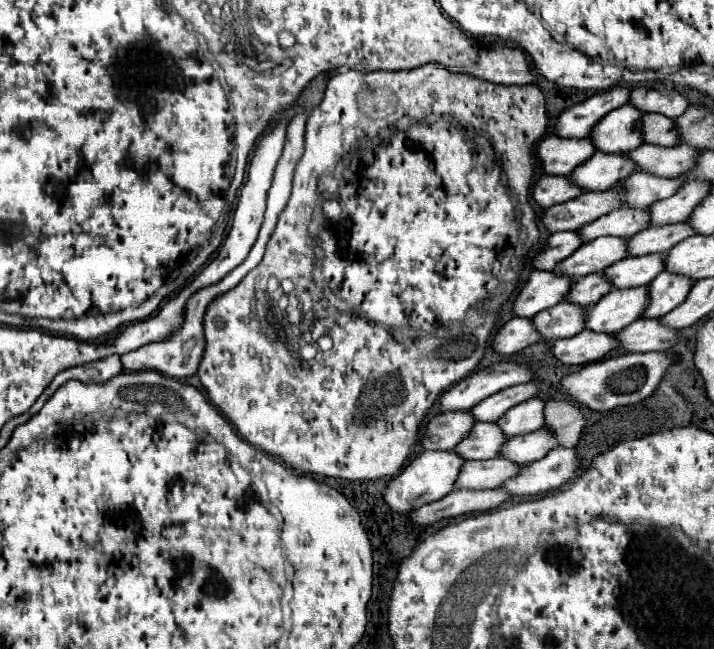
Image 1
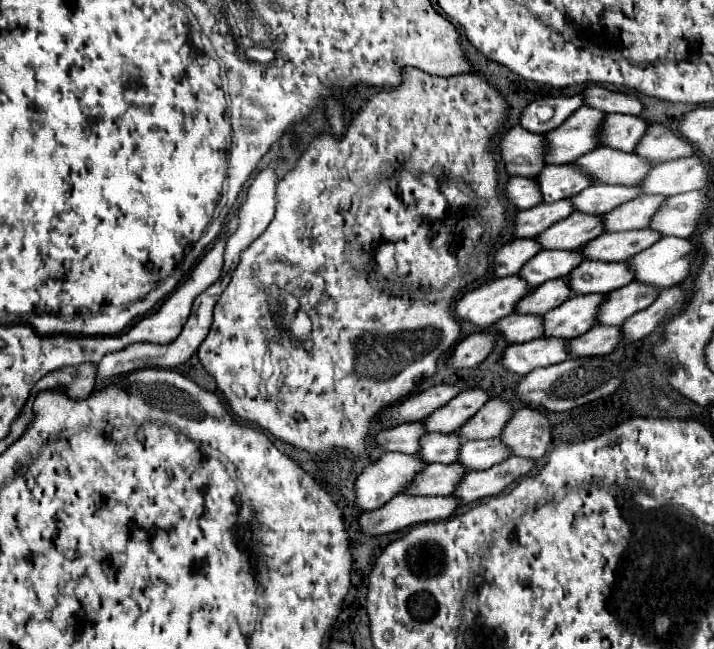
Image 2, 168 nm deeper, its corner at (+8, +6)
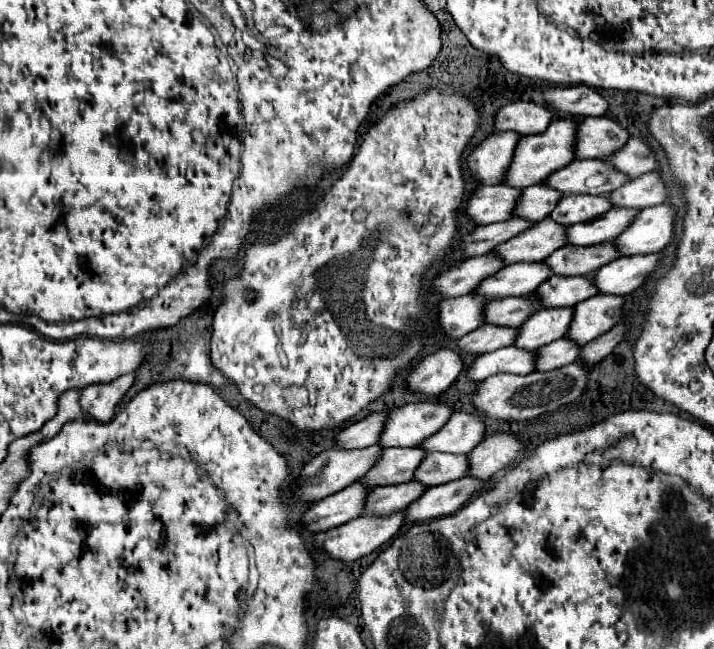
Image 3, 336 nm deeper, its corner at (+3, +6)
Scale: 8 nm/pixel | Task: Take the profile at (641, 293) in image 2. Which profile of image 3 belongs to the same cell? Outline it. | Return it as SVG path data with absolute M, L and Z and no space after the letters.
M593 295L573 307L573 319L567 339L585 345L607 333L621 319L623 297L619 295Z

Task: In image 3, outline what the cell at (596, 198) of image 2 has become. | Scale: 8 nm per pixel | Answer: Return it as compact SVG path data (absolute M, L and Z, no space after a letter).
M565 195L559 199L557 207L551 211L551 219L555 223L573 225L595 219L611 209L607 195Z

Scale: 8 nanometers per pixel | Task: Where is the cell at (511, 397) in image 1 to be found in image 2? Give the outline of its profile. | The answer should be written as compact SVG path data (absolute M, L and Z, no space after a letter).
M484 389L462 391L452 401L448 401L444 407L440 407L438 411L434 411L428 419L424 419L424 425L426 425L426 429L430 433L432 431L454 433L456 427L462 427L490 399L492 399L492 393L484 391Z

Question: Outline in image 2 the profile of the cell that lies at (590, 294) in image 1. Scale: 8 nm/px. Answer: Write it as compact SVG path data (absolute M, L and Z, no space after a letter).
M552 279L540 287L536 287L532 293L528 293L518 305L516 313L534 313L544 315L552 307L558 307L566 299L570 299L572 291L568 291L568 285L564 279Z

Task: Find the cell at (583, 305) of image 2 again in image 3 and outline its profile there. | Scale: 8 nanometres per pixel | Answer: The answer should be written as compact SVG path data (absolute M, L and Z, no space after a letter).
M571 307L539 309L521 325L521 329L517 329L517 341L513 341L513 345L525 351L535 351L555 339L561 339L569 331L571 317Z

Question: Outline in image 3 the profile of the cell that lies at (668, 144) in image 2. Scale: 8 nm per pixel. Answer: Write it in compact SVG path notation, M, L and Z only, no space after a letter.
M631 137L625 147L621 147L619 153L609 155L609 159L605 159L613 169L625 173L629 179L637 179L643 173L649 173L655 169L657 165L657 157L653 155L653 151L649 149L649 145L641 139Z

